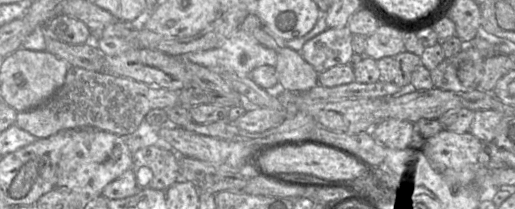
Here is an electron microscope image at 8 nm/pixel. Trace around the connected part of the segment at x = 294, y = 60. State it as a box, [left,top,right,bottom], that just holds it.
[275,47,319,93]

